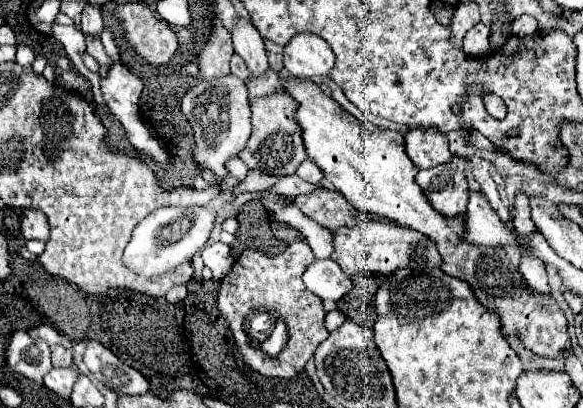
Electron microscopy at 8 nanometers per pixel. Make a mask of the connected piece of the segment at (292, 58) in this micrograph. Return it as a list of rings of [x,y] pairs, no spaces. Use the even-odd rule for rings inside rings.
[[[307,32],[295,34],[283,48],[285,68],[299,78],[329,76],[333,62],[335,54],[331,52],[329,44],[323,38]]]

